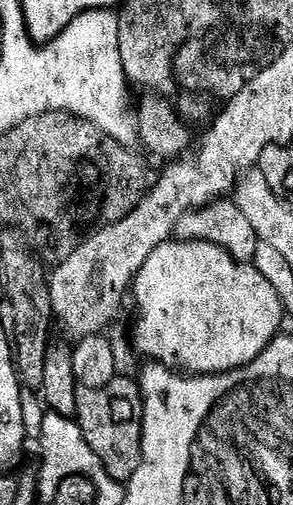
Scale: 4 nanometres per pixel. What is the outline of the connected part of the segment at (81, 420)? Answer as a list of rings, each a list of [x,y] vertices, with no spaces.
[[[136,378],[112,379],[103,389],[78,386],[76,423],[92,452],[115,481],[128,484],[141,464],[141,426],[145,406],[141,400],[141,384]]]

